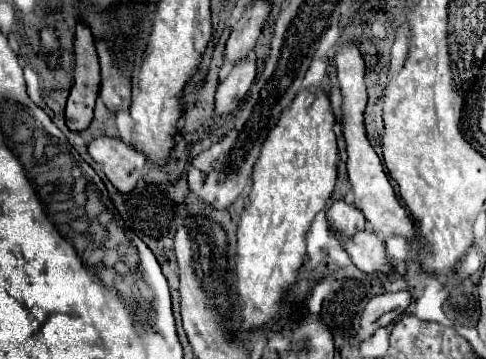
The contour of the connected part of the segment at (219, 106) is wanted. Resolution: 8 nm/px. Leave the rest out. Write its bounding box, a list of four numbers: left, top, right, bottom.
[214,54,256,116]

